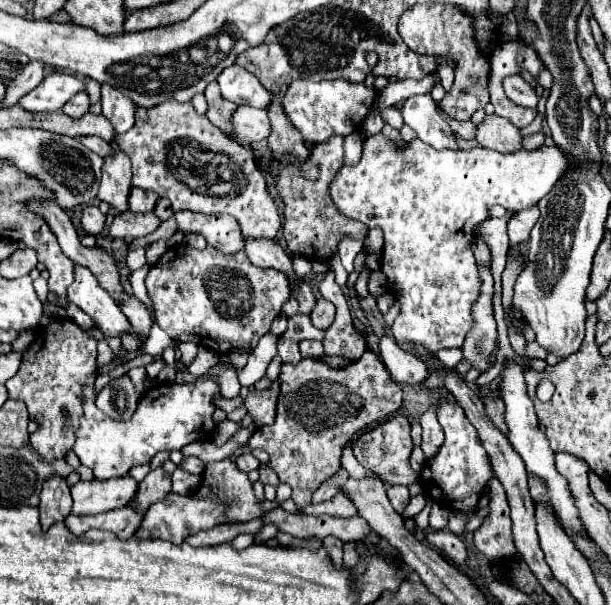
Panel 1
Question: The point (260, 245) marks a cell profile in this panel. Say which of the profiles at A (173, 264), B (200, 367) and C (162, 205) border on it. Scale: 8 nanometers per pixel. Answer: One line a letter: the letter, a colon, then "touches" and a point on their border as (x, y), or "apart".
A: touches (266, 267)
B: apart
C: apart

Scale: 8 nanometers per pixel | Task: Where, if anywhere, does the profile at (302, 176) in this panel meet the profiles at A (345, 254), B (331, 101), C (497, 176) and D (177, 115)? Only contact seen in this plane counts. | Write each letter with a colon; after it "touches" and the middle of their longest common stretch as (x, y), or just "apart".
A: touches (343, 238)
B: touches (327, 139)
C: touches (335, 204)
D: touches (280, 214)

